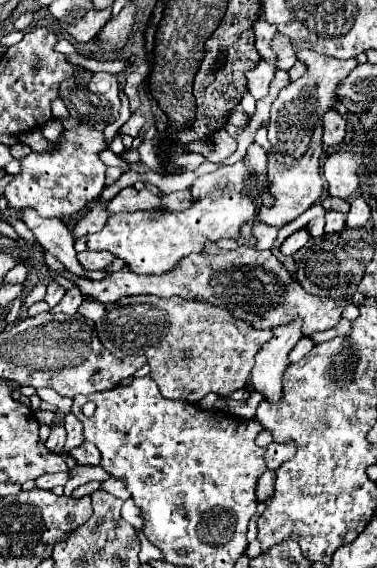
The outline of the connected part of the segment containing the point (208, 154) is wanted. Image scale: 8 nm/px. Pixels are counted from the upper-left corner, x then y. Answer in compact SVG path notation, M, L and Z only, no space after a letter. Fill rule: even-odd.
M219 130L211 136L215 148L207 148L207 144L203 144L203 140L197 140L197 142L191 142L189 144L189 152L199 152L203 154L209 162L215 162L215 164L223 164L237 148L237 142L235 138L231 138L225 130Z

